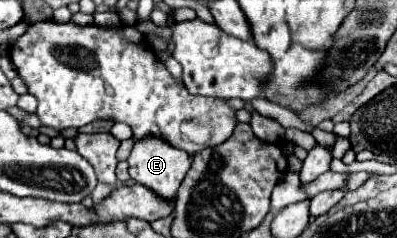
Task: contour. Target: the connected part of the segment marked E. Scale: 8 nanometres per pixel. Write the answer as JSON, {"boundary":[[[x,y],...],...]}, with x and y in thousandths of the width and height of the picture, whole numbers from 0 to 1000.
{"boundary":[[[358,580],[358,588],[343,588],[338,605],[338,630],[322,664],[322,689],[327,689],[327,748],[343,765],[343,773],[358,773],[368,790],[378,790],[388,815],[398,815],[403,832],[413,840],[438,840],[443,832],[443,807],[448,807],[448,782],[453,765],[463,756],[474,706],[479,706],[479,655],[458,630],[443,630],[433,622],[423,597],[403,588],[403,580]]]}

